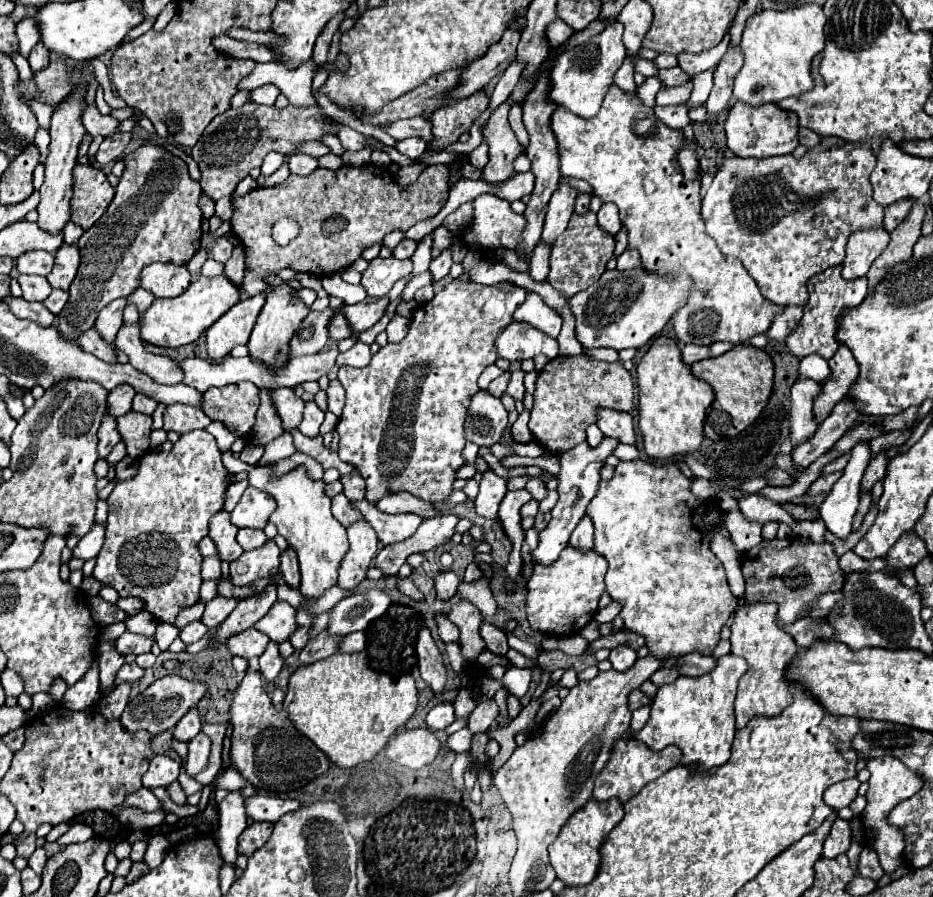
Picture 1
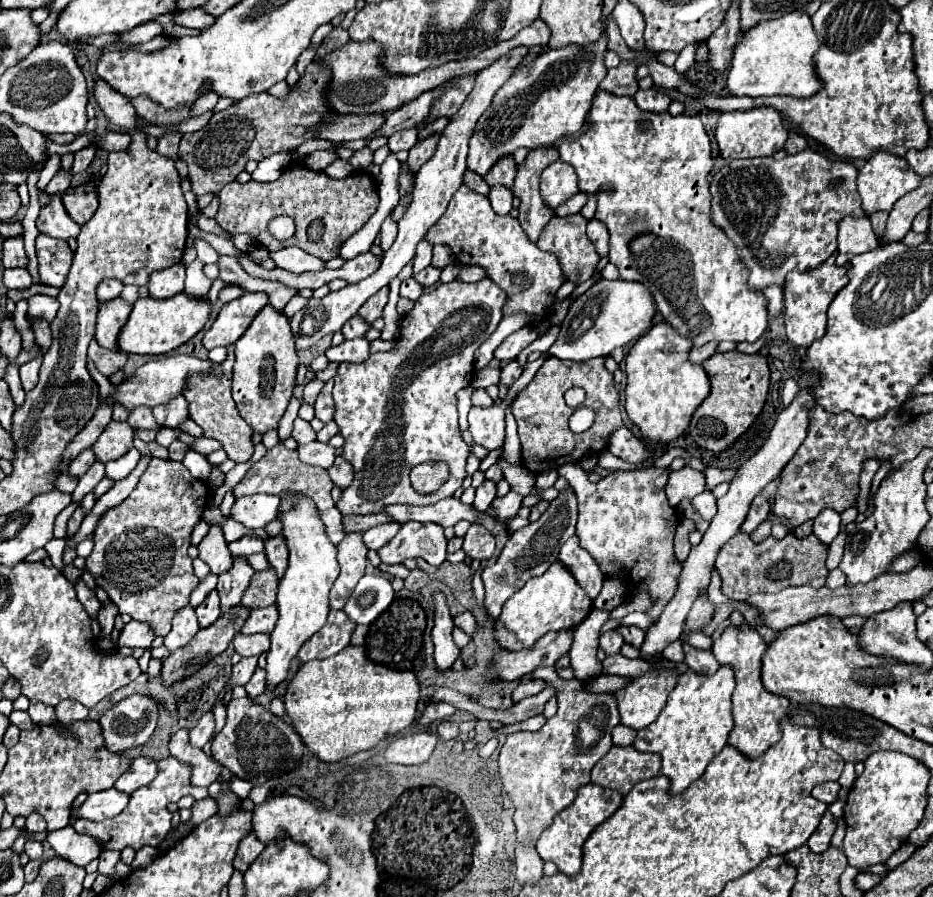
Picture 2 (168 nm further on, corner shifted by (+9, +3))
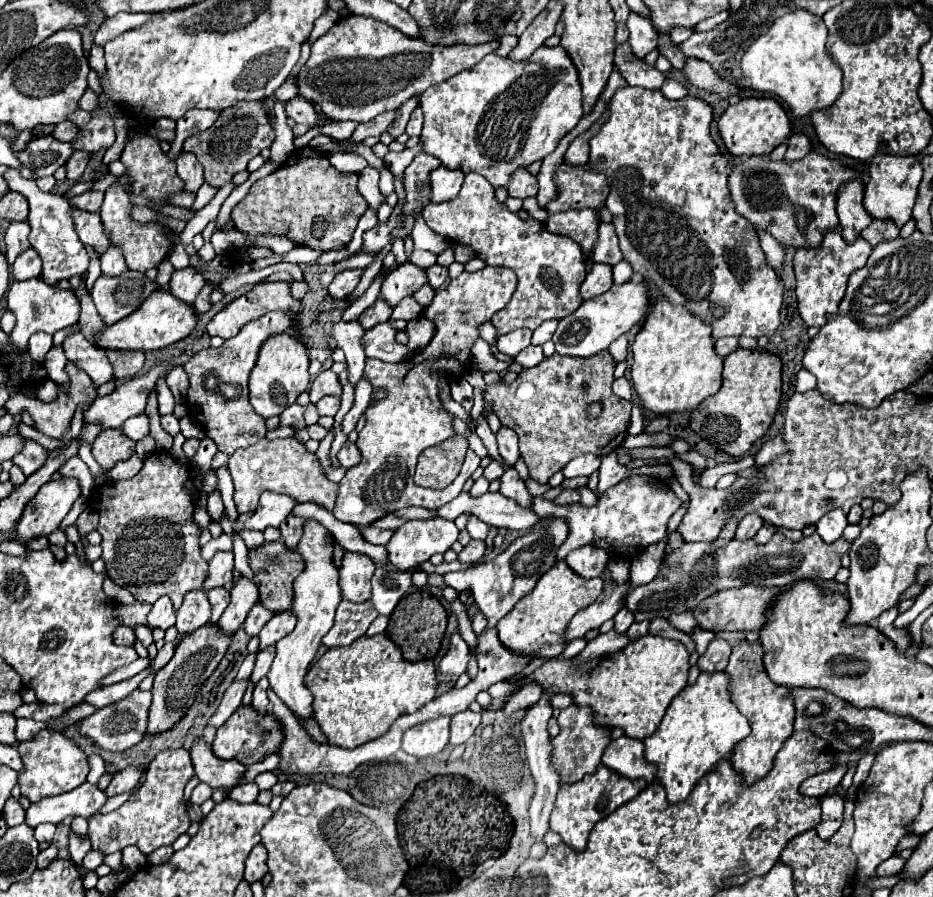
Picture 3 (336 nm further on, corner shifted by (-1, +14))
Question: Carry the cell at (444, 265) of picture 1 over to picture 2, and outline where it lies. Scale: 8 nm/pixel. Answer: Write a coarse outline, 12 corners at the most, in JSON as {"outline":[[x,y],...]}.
{"outline":[[426,267],[416,273],[416,279],[422,287],[434,287],[440,279],[436,267]]}

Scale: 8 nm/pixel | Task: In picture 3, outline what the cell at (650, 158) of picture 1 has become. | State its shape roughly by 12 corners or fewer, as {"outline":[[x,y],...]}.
{"outline":[[620,88],[590,170],[624,260],[712,338],[772,336],[712,108]]}

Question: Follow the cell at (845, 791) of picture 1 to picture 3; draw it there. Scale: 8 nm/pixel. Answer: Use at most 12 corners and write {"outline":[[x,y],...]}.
{"outline":[[840,764],[808,778],[800,786],[806,796],[824,796],[848,770]]}

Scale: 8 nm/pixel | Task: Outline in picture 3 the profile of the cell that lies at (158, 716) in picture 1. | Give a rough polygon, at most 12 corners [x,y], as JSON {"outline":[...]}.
{"outline":[[152,692],[82,720],[80,732],[102,750],[128,750],[144,738]]}

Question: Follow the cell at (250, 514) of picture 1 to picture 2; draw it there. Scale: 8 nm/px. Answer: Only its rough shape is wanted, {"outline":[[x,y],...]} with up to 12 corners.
{"outline":[[276,495],[236,499],[232,519],[264,529],[278,517]]}

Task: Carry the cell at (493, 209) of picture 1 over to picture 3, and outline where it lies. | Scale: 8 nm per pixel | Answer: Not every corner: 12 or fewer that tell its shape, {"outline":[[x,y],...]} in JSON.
{"outline":[[484,176],[426,206],[436,234],[512,268],[498,334],[580,306],[584,254],[522,220]]}

